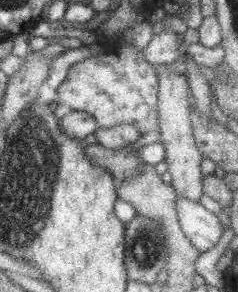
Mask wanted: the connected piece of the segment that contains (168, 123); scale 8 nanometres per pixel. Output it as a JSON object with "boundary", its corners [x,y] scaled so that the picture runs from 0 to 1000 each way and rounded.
{"boundary":[[[664,219],[647,226],[664,271],[664,486],[685,500],[685,558],[714,596],[714,637],[752,671],[832,688],[849,668],[849,592],[840,582],[845,527],[824,500],[824,476],[807,459],[798,411],[798,318],[782,264],[739,240],[723,219]]]}

